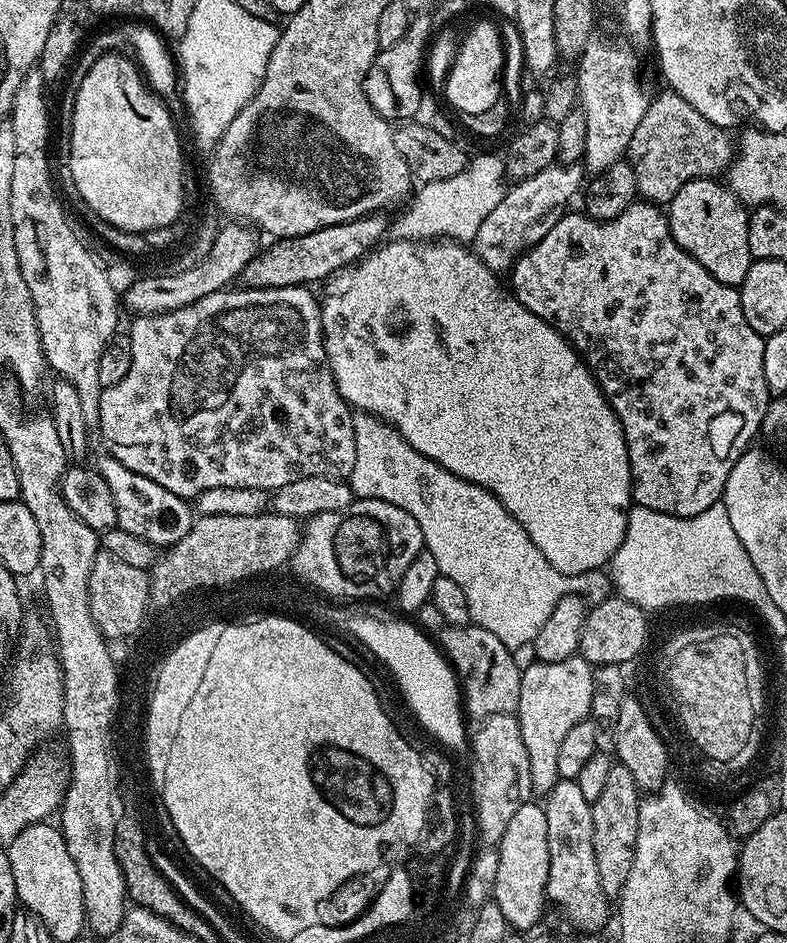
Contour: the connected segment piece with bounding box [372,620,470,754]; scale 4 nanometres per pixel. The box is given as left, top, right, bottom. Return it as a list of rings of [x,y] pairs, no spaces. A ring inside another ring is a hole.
[[[387,621],[380,643],[373,648],[376,656],[396,678],[398,688],[419,724],[449,753],[467,751],[470,740],[464,726],[466,716],[459,680],[441,649],[415,623]]]

